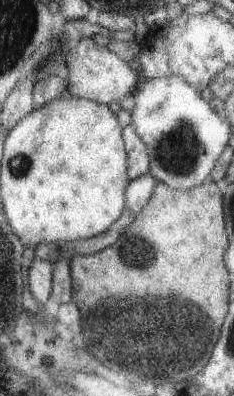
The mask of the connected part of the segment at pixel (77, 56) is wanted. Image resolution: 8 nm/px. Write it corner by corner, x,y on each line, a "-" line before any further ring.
93,38
82,39
66,55
66,64
68,67
67,94
108,106
111,103
119,103
125,95
131,95
142,81
141,75
123,61
122,57
109,48
98,45

